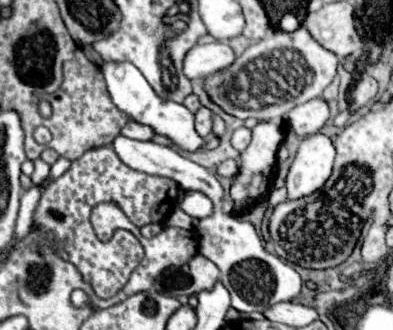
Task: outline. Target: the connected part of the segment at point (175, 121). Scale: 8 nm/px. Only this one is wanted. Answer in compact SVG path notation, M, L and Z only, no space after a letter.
M106 62L106 64L102 64L102 72L104 72L106 84L108 84L108 92L110 92L112 102L130 120L140 122L144 126L150 126L154 130L154 134L166 136L174 148L180 148L186 152L200 152L202 150L204 138L194 128L194 112L190 112L182 102L172 102L172 100L156 94L156 90L152 90L148 80L144 78L144 74L140 74L140 70L136 70L136 66L132 66L130 62L120 62L120 64Z

